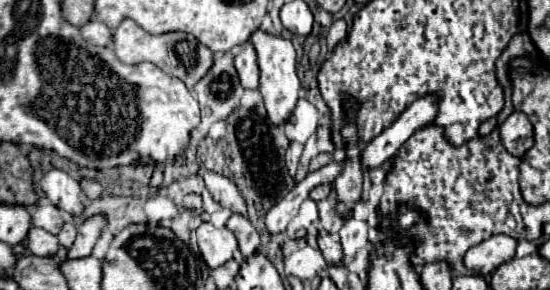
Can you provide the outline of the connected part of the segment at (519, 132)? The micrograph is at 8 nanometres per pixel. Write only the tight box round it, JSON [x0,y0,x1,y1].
[500,111,534,157]

